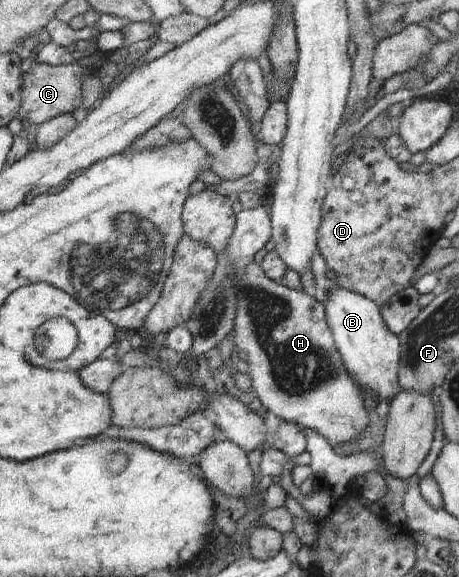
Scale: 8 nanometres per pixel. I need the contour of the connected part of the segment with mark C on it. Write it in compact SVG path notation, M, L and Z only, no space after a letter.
M99 56L93 61L76 61L73 64L50 66L50 64L34 61L32 57L25 65L22 98L17 118L40 125L56 116L73 114L83 104L82 80L84 80L84 72L92 65L92 62L98 65L101 61Z

